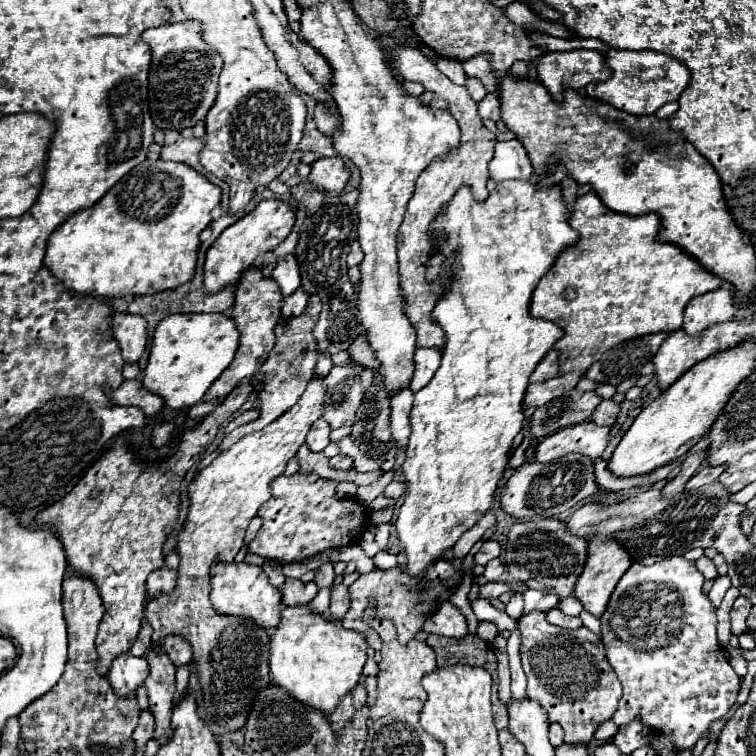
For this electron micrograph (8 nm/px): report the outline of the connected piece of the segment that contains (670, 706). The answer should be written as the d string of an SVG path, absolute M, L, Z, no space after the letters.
M664 557L662 561L646 567L646 565L640 565L640 563L632 563L630 569L624 573L624 577L620 579L620 583L616 585L612 597L610 597L610 605L606 607L606 613L600 617L602 621L602 645L606 649L606 657L608 657L608 663L612 665L612 669L616 671L622 687L624 687L624 693L622 693L622 699L620 699L620 705L618 709L614 711L612 715L612 721L620 727L620 725L626 725L634 719L640 719L646 727L650 729L658 729L658 733L666 739L670 739L678 751L684 751L684 749L692 749L696 745L696 741L706 735L710 731L710 725L718 719L722 719L728 709L736 703L736 697L738 697L738 691L740 691L740 683L742 679L736 675L736 671L732 669L732 665L728 663L728 657L726 657L726 649L718 643L716 639L716 609L714 605L710 603L708 595L704 595L702 591L702 585L704 585L704 575L696 569L696 565L692 561L686 561L682 557Z

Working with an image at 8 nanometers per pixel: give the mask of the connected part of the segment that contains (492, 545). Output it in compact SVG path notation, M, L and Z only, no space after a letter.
M484 541L482 547L474 553L474 561L478 565L486 565L490 559L500 557L500 551L502 551L502 547L500 547L498 541Z

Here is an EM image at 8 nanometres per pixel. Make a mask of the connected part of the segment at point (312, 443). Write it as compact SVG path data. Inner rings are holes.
M316 421L306 437L306 445L310 451L322 451L330 443L330 427L326 427L326 421Z

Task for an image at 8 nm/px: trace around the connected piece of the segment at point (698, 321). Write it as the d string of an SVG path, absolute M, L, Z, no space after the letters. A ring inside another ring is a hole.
M724 281L724 285L716 291L710 291L706 295L690 299L684 311L684 325L688 337L698 337L706 329L726 323L734 319L736 303L734 303L734 287Z

